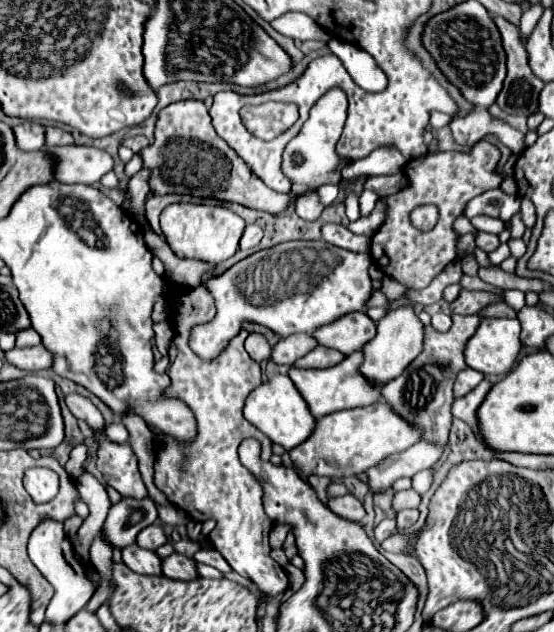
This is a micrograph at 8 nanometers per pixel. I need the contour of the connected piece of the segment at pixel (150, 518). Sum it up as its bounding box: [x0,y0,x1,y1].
[103,496,155,548]

